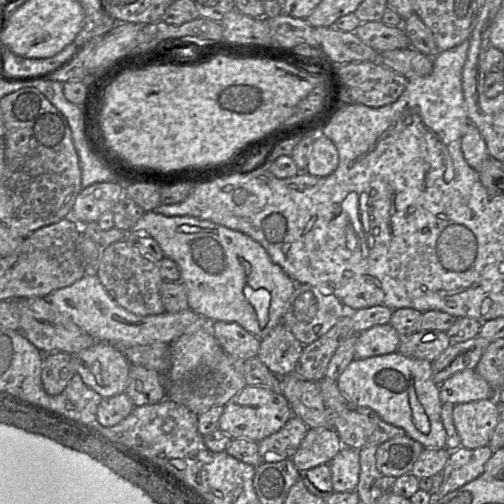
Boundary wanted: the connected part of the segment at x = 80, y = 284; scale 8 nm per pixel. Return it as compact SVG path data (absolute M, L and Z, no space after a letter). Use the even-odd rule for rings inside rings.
M95 272L52 292L47 299L97 342L108 342L119 349L144 346L154 342L171 344L185 333L203 328L203 318L190 308L178 313L140 316L121 307L107 292Z

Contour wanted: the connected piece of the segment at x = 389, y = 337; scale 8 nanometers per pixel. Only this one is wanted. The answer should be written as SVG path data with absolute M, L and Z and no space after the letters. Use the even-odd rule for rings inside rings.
M388 323L375 325L357 336L355 359L366 359L397 352L403 338Z

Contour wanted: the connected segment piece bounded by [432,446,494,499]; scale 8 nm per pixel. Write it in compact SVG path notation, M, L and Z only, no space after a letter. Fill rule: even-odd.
M459 447L450 451L450 457L443 469L443 482L433 499L440 499L478 478L494 451L488 447L466 449Z

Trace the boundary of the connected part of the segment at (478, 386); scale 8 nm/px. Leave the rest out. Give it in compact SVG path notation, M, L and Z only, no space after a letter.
M464 370L449 377L440 386L442 403L453 405L495 399L497 392L475 370Z

